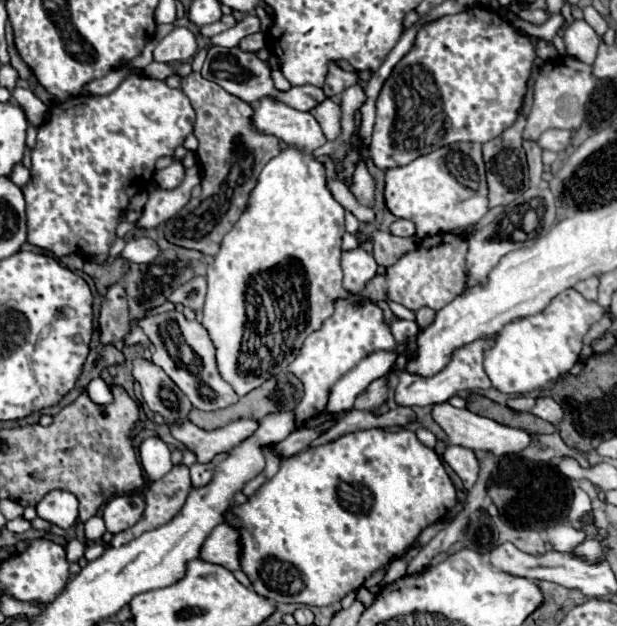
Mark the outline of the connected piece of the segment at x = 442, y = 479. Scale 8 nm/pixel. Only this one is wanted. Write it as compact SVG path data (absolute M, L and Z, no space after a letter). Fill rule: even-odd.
M373 428L373 430L357 430L355 434L347 434L327 446L319 446L319 448L307 448L291 458L283 458L279 472L275 474L275 478L271 478L269 482L265 482L259 492L251 498L247 498L247 502L239 508L233 508L225 520L231 526L237 526L241 530L241 546L243 546L243 554L241 554L241 570L249 576L251 586L257 594L271 598L273 602L295 602L295 604L307 604L307 606L329 606L335 602L341 602L347 594L351 594L353 590L361 588L363 582L367 578L371 578L377 570L385 568L391 560L395 558L403 558L407 556L409 550L413 550L413 544L417 542L419 534L427 528L437 524L443 516L447 516L447 510L453 510L453 506L457 504L457 490L451 482L451 478L447 476L443 462L439 460L437 452L433 448L427 448L425 444L421 444L415 436L415 432L411 430L399 430L399 432L385 432L383 428Z

